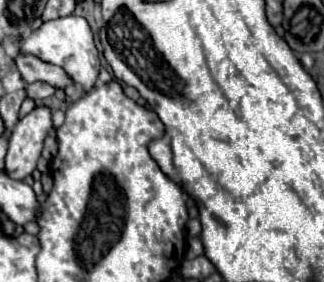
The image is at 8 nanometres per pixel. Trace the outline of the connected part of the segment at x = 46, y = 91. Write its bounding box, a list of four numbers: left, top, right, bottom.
[27,82,57,100]

